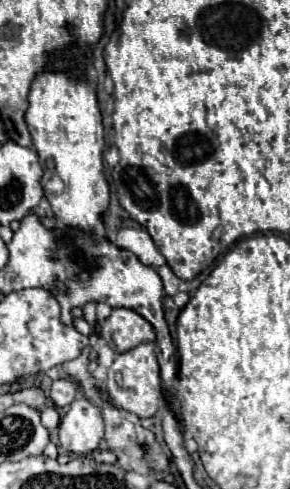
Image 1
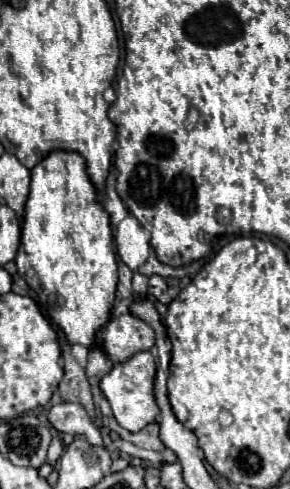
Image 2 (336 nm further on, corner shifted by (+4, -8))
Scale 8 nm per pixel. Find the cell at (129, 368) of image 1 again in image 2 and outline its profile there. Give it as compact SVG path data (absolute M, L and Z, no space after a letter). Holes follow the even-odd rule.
M137 352L133 358L115 364L113 370L103 376L101 392L109 400L115 420L125 430L139 432L159 416L159 408L153 396L153 380L155 380L155 358L151 352Z

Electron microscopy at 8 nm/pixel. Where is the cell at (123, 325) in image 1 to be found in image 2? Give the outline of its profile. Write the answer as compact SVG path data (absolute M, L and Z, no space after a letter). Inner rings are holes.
M129 312L111 318L103 326L99 338L103 352L113 364L125 362L141 350L151 350L155 344L153 328Z

